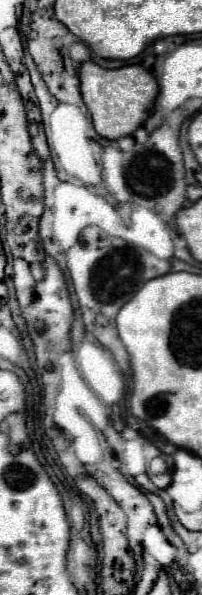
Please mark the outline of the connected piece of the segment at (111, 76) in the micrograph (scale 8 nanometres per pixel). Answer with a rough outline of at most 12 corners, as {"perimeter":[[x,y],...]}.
{"perimeter":[[143,65],[79,67],[81,95],[105,139],[153,113],[157,81]]}

